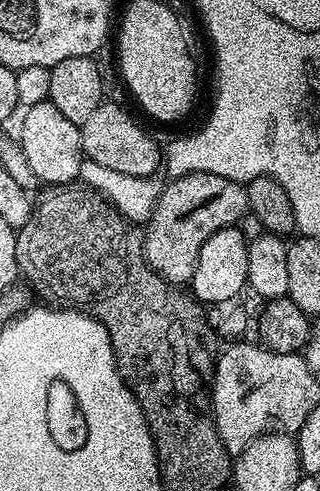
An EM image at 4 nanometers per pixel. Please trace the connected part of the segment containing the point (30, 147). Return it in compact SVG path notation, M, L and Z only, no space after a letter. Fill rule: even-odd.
M48 100L39 102L35 106L25 108L25 117L21 120L21 136L19 143L23 154L27 158L27 166L34 177L42 180L42 185L52 186L54 184L74 183L81 175L81 162L85 159L85 151L81 145L81 130L78 124L70 122L60 110L55 110L55 106Z

